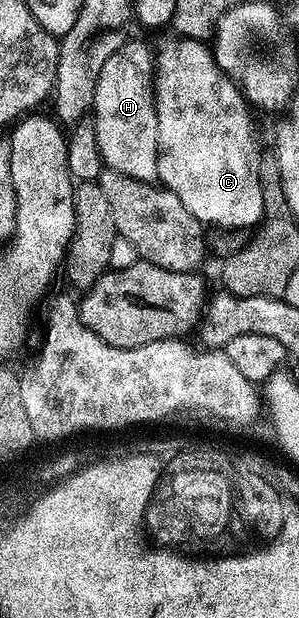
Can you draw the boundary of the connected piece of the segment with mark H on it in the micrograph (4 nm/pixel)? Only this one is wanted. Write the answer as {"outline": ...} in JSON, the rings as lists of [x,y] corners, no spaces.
{"outline":[[[128,41],[118,52],[111,54],[109,60],[101,64],[91,110],[102,165],[125,176],[133,176],[133,180],[158,183],[159,145],[152,58],[143,42]]]}

